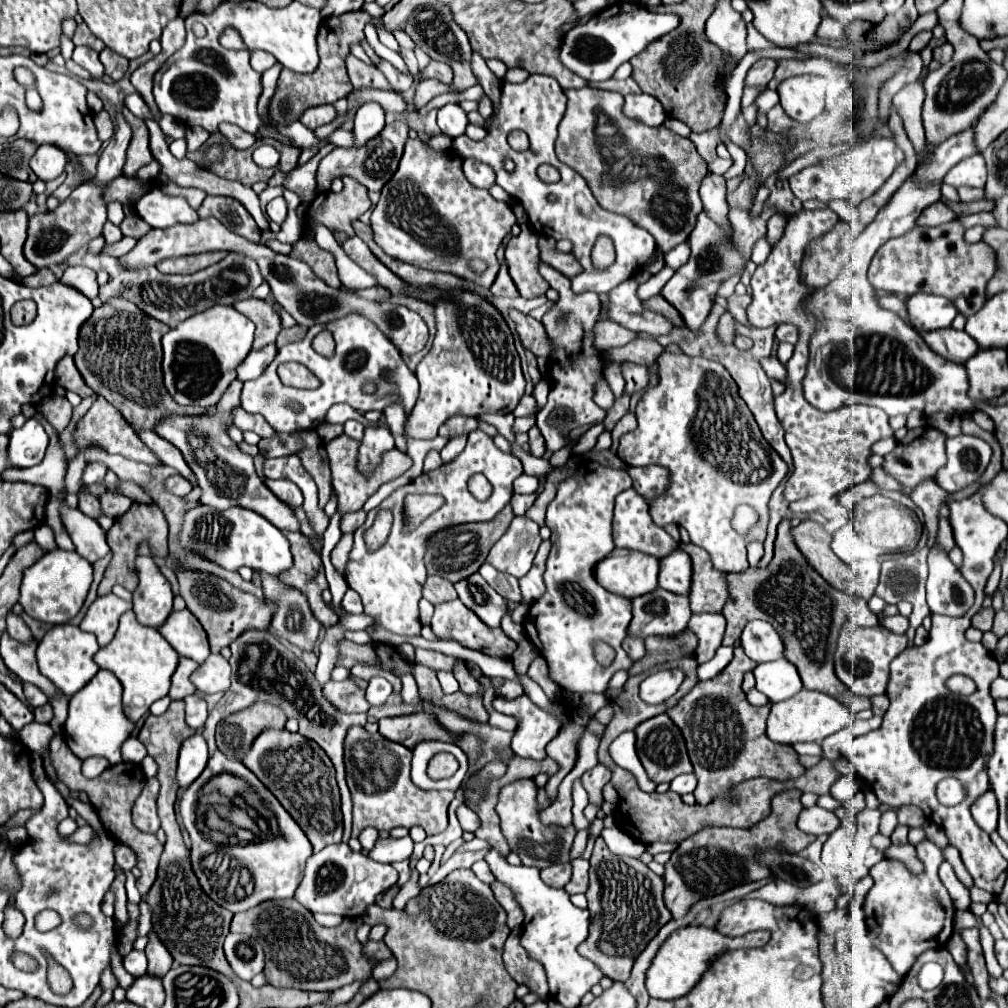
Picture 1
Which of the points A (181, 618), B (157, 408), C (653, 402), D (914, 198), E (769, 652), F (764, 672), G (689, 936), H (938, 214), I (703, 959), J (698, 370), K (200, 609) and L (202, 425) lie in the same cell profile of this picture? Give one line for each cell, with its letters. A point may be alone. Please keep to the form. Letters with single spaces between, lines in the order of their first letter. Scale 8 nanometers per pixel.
A
B
C J
D
E
F
G I
H
K
L

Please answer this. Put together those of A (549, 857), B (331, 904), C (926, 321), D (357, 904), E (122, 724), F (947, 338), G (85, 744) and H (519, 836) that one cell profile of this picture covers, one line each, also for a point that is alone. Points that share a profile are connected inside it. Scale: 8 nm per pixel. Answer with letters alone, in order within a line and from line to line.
A H
B D
C
E G
F

